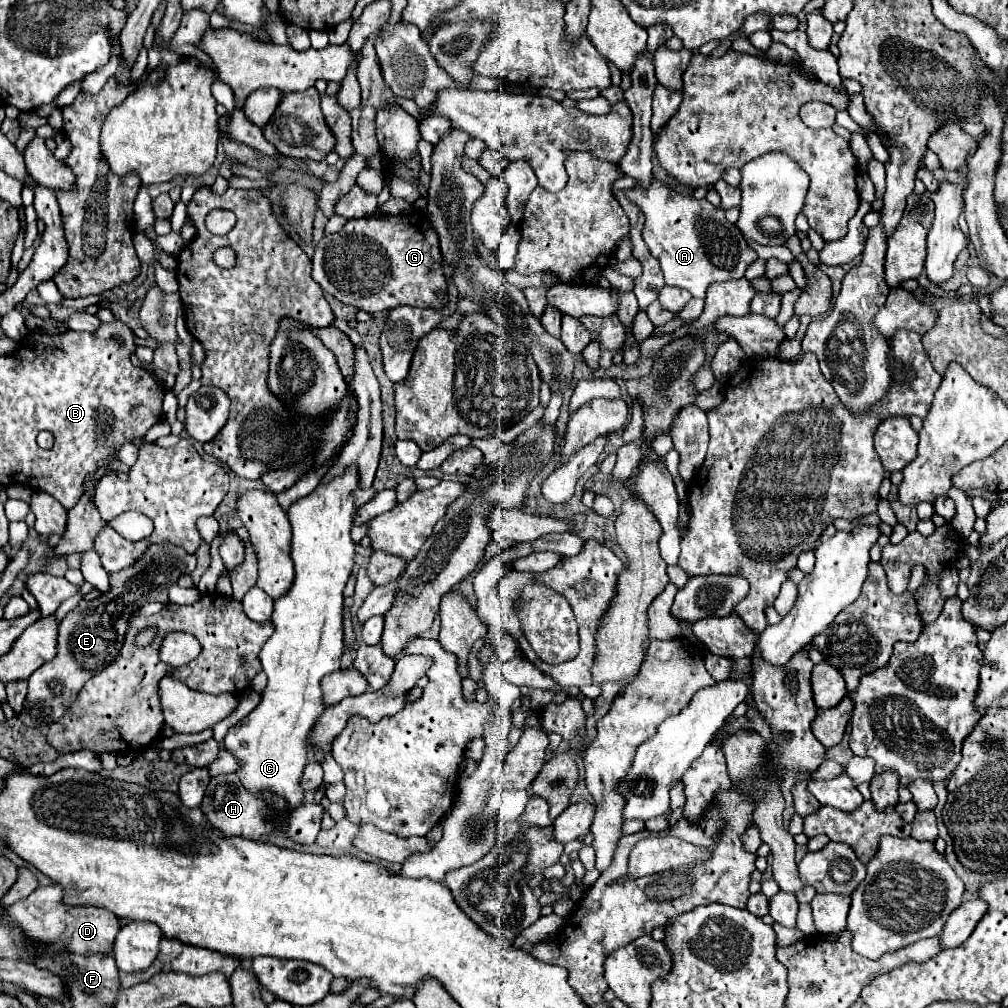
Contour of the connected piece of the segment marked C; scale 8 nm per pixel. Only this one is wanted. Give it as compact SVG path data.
M355 465L347 469L343 475L335 477L329 485L319 485L311 495L295 501L287 509L287 517L293 527L293 541L291 541L291 559L295 563L295 581L287 595L275 601L273 623L275 633L263 645L259 659L263 671L269 677L267 687L261 693L261 703L235 727L231 727L225 735L223 747L237 759L239 769L235 771L239 781L249 793L271 791L287 801L287 811L293 811L303 803L303 787L301 775L309 761L309 735L313 725L325 711L321 679L339 669L339 659L343 655L343 589L355 565L355 547L351 539L351 525L353 525L353 491L359 487L357 483Z

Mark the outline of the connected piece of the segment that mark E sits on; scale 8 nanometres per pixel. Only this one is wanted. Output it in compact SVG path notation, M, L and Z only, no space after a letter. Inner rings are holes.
M167 543L149 545L139 561L117 573L109 573L109 593L101 593L95 601L81 601L61 621L57 655L29 677L29 693L17 717L27 727L49 727L51 723L59 721L73 705L81 687L93 675L101 673L107 665L111 665L119 655L125 639L127 621L131 613L139 609L137 601L141 601L143 607L147 603L145 597L155 597L155 591L169 591L169 587L175 585L181 575L189 575L193 569L195 555L187 553L179 545Z

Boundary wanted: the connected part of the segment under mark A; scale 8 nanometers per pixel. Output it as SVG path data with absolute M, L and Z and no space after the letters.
M655 179L647 189L633 189L629 199L643 209L643 215L647 215L643 239L651 255L659 261L667 285L681 287L693 297L703 299L711 283L741 279L747 267L757 259L757 253L749 247L747 239L725 219L725 211L713 207L705 199L697 201L671 193Z

